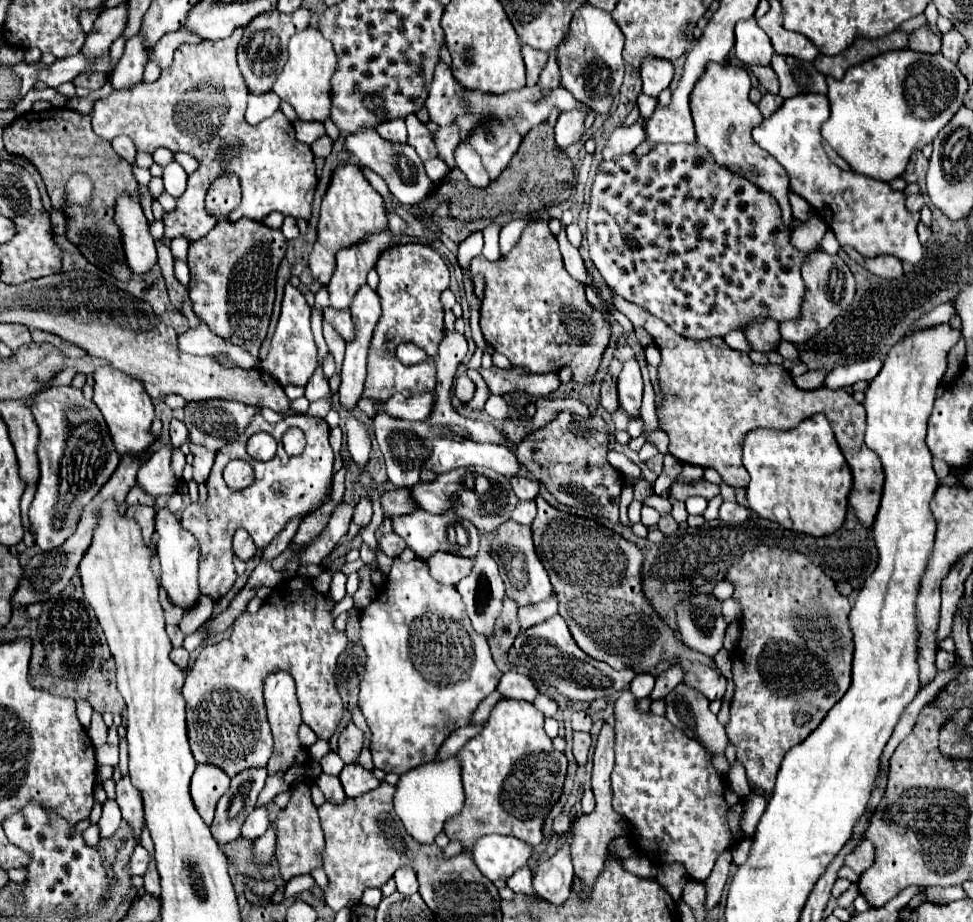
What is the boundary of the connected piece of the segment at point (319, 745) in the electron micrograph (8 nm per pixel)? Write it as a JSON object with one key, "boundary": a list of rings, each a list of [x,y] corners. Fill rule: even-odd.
{"boundary":[[[318,739],[308,750],[313,762],[319,763],[321,758],[329,752],[330,747],[328,741]]]}

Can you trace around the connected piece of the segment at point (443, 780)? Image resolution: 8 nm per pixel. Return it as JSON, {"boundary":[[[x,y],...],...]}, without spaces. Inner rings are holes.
{"boundary":[[[456,757],[442,761],[442,763],[436,763],[436,761],[424,763],[400,775],[398,793],[394,795],[394,811],[404,823],[406,831],[416,841],[432,843],[434,837],[442,831],[446,819],[458,815],[462,805],[464,805],[464,791],[462,791],[460,769],[458,769]]]}

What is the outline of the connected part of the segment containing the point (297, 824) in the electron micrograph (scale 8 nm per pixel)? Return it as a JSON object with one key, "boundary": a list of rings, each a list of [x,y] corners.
{"boundary":[[[298,779],[292,783],[292,799],[288,803],[286,809],[280,811],[278,819],[274,821],[276,829],[278,829],[278,841],[276,841],[276,857],[280,863],[280,875],[284,881],[288,881],[290,877],[296,875],[304,875],[310,873],[312,869],[322,865],[320,853],[322,853],[322,827],[320,827],[320,819],[316,813],[316,807],[310,799],[310,781],[306,779]]]}

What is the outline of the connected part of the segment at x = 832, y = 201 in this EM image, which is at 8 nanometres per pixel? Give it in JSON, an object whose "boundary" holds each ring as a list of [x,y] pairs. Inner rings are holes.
{"boundary":[[[796,95],[786,99],[776,113],[764,119],[752,131],[752,137],[788,171],[790,189],[816,207],[816,211],[836,233],[836,239],[842,247],[850,245],[864,257],[896,255],[902,261],[918,265],[924,251],[916,233],[916,227],[920,223],[920,211],[910,213],[904,203],[906,195],[902,191],[890,189],[888,183],[870,179],[860,173],[842,171],[828,159],[820,135],[820,127],[828,117],[830,105],[826,95]]]}

